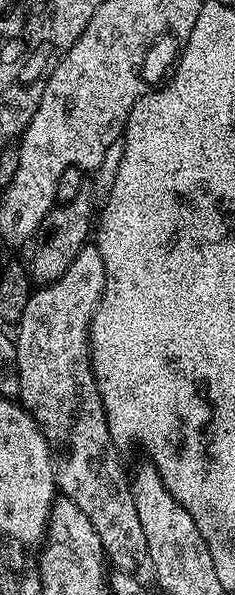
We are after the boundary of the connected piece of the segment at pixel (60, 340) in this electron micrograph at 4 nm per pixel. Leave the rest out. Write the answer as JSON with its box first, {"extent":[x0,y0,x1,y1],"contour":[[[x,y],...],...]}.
{"extent":[16,245,148,573],"contour":[[[87,245],[55,283],[39,286],[31,294],[23,317],[16,324],[17,398],[26,408],[26,412],[40,425],[44,437],[50,442],[57,490],[65,498],[76,501],[84,517],[92,521],[92,529],[96,529],[100,537],[109,566],[114,571],[134,573],[148,559],[144,525],[140,525],[140,513],[136,513],[136,501],[130,491],[128,471],[122,468],[122,463],[118,460],[119,448],[108,433],[102,395],[98,391],[98,382],[94,379],[94,370],[90,364],[90,322],[94,310],[102,302],[105,284],[104,257],[100,257],[97,246]]]}

